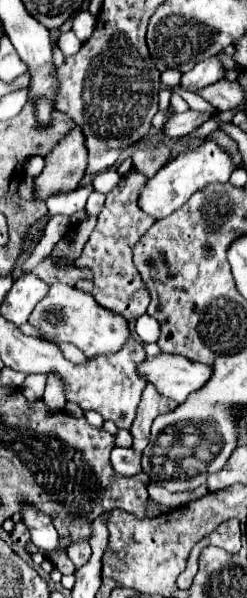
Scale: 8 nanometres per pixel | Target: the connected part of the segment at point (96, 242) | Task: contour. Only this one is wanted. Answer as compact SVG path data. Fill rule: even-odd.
M130 169L120 179L120 183L106 195L106 203L98 217L96 229L92 231L90 239L86 241L82 255L76 259L78 267L92 269L92 273L94 273L94 289L92 289L94 299L102 307L106 307L114 313L120 313L122 317L126 317L130 321L144 315L148 309L148 303L150 303L150 293L144 287L140 275L136 273L136 267L132 265L134 243L156 223L156 219L148 217L148 213L144 213L138 205L140 189L144 189L146 183L148 183L148 177L136 169Z

